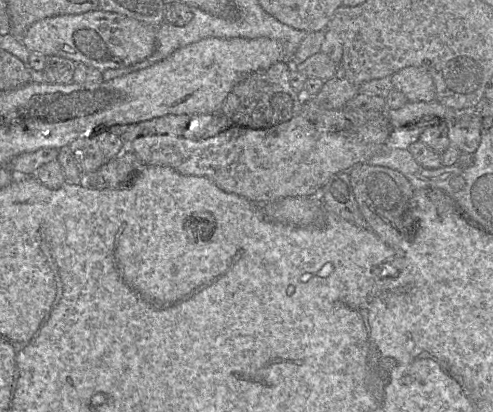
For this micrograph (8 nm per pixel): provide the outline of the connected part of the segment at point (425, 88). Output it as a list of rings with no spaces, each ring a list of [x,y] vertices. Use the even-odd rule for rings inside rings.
[[[409,66],[391,76],[394,89],[403,93],[409,102],[436,101],[436,86],[430,73],[417,66]]]

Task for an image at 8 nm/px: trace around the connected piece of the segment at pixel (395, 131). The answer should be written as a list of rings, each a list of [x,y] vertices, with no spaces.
[[[303,115],[296,116],[287,122],[280,123],[276,126],[267,129],[251,129],[246,127],[241,127],[237,125],[229,126],[225,131],[206,139],[193,140],[184,137],[177,137],[171,135],[144,135],[136,138],[130,145],[127,145],[126,148],[129,148],[132,152],[134,152],[140,160],[145,165],[160,165],[160,166],[168,166],[177,172],[187,175],[187,176],[202,176],[210,179],[213,183],[215,183],[221,190],[234,193],[239,196],[242,196],[249,201],[263,205],[268,202],[272,202],[281,198],[286,197],[311,197],[319,195],[321,188],[324,184],[329,180],[329,178],[342,171],[349,171],[353,166],[360,163],[367,163],[367,161],[373,156],[384,152],[387,148],[404,148],[408,149],[412,143],[419,141],[419,137],[421,134],[421,128],[416,127],[416,125],[407,125],[405,129],[392,128],[389,138],[387,139],[385,144],[378,143],[363,143],[359,141],[352,141],[348,139],[344,132],[332,132],[332,131],[320,131],[320,129],[315,126],[311,121],[305,118]]]

